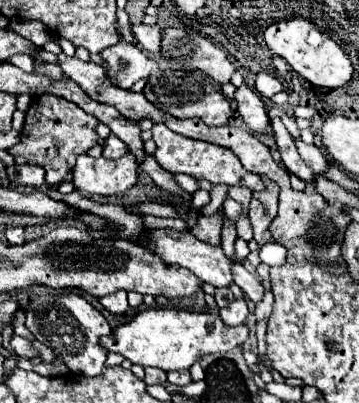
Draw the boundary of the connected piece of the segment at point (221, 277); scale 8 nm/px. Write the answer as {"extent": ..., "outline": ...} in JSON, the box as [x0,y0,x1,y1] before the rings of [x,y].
{"extent":[147,229,233,287],"outline":[[[171,229],[151,231],[151,239],[149,239],[147,247],[149,247],[149,251],[155,251],[165,263],[187,267],[189,271],[193,271],[205,283],[211,283],[215,287],[229,287],[233,283],[233,271],[231,271],[233,261],[223,253],[223,249],[199,241],[189,231],[187,233],[177,233],[177,231],[171,231]]]}

